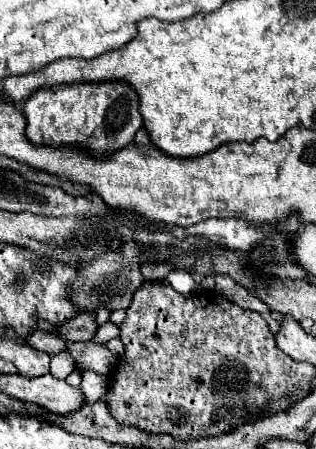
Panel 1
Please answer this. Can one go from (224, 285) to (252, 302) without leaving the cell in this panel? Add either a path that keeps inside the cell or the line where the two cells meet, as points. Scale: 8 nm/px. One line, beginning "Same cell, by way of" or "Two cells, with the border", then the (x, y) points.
Same cell, by way of (238, 293)

